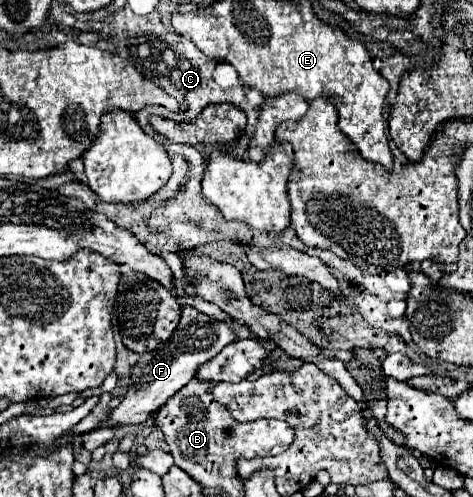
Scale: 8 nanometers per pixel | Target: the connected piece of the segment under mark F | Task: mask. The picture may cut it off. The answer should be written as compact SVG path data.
M183 308L179 326L173 332L173 336L163 346L159 346L157 350L141 354L137 364L131 368L131 386L127 388L123 402L111 410L109 420L105 424L93 428L91 432L83 434L83 442L81 442L83 448L93 452L95 448L99 448L99 446L103 446L115 438L113 436L115 426L119 426L119 424L141 424L147 418L151 418L157 412L157 408L165 404L167 398L171 398L175 392L179 392L187 382L191 382L197 376L199 366L213 360L227 344L231 344L235 340L237 340L237 334L231 328L231 324L217 320L213 316L201 314L195 308Z

